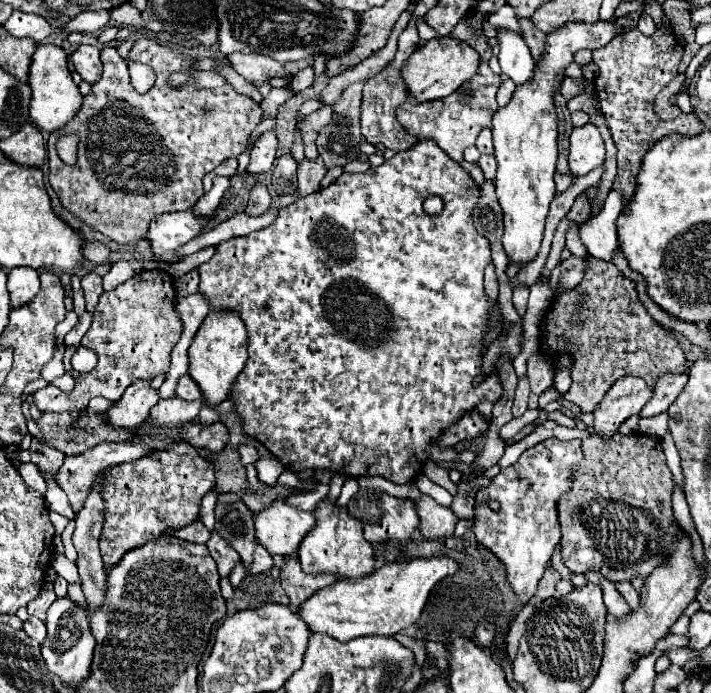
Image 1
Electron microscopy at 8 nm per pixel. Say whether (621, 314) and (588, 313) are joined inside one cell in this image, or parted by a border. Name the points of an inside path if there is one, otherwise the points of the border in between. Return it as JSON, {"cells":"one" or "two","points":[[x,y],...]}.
{"cells":"one","points":[[604,318]]}

